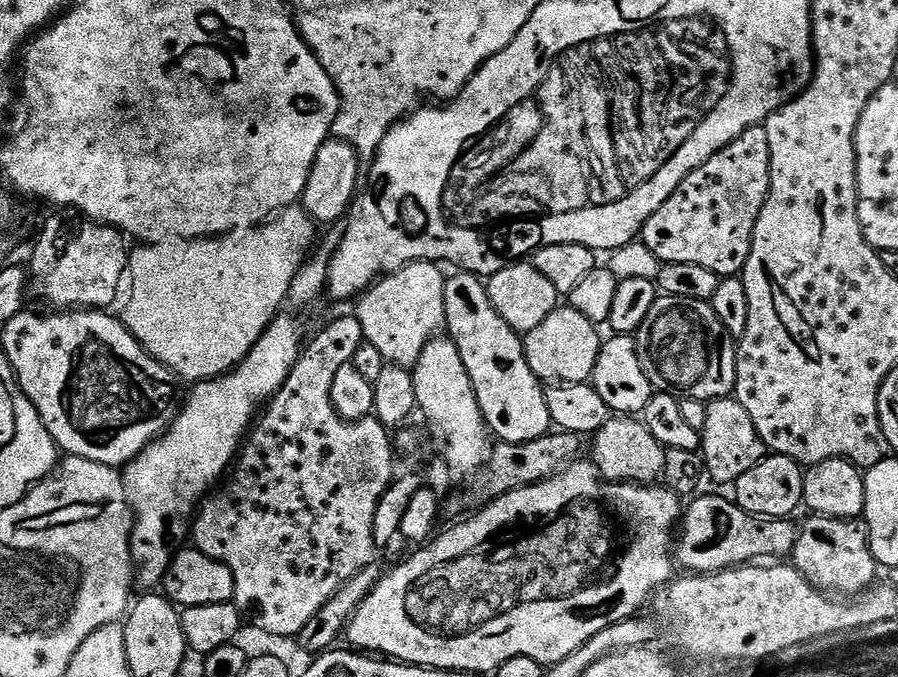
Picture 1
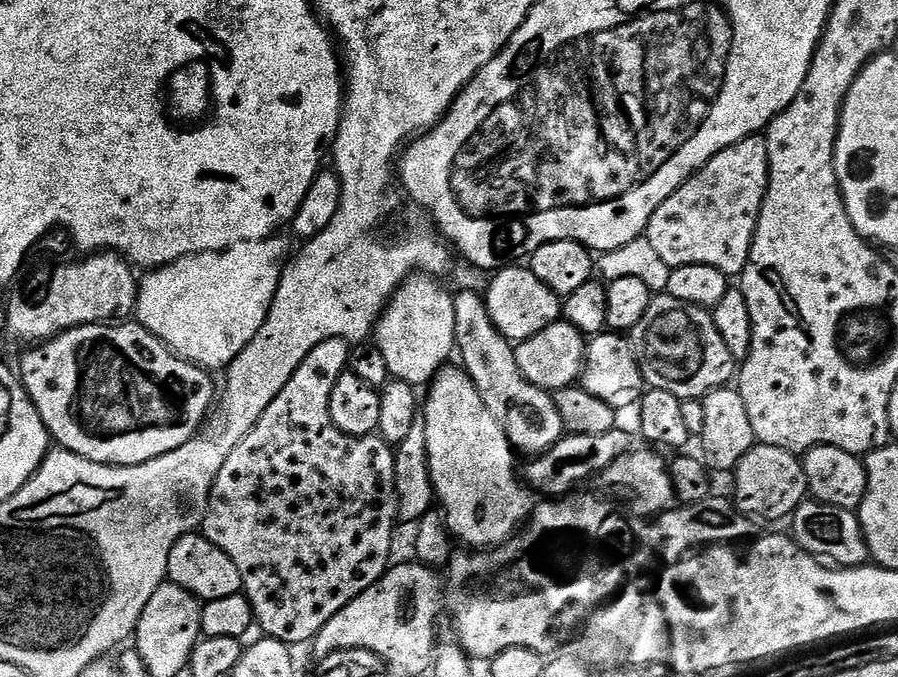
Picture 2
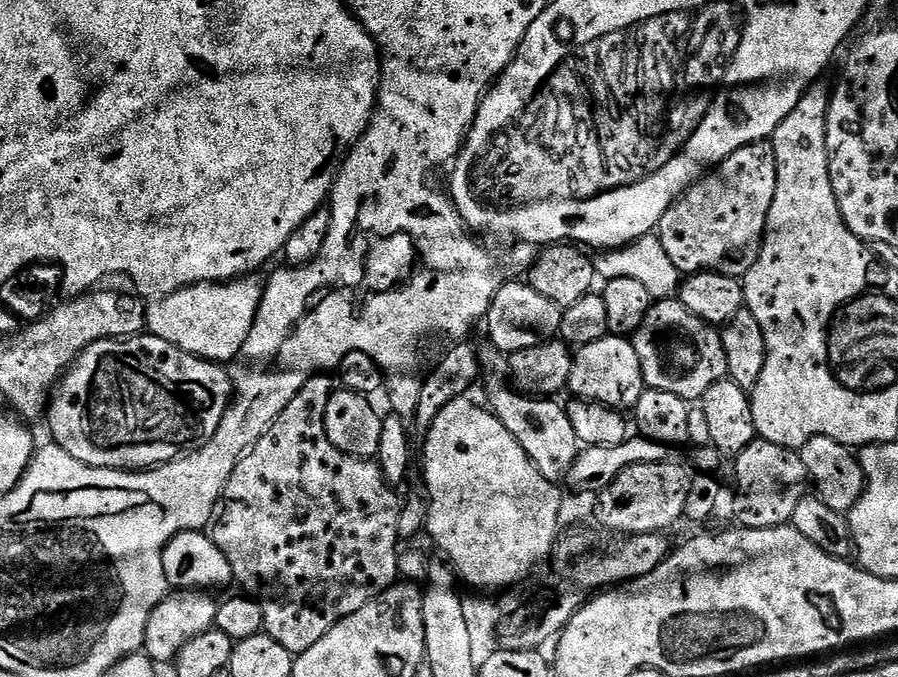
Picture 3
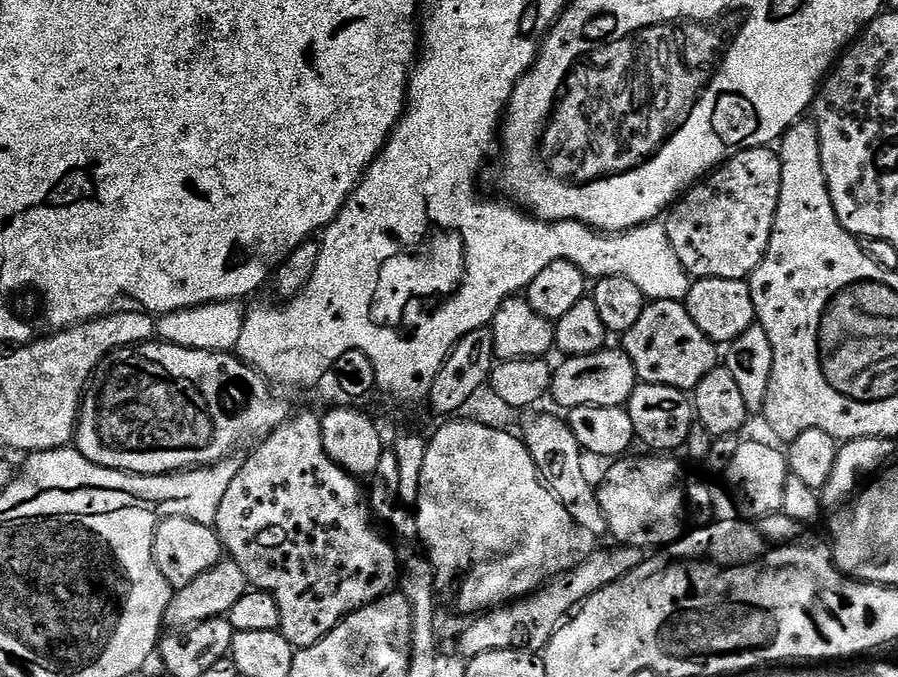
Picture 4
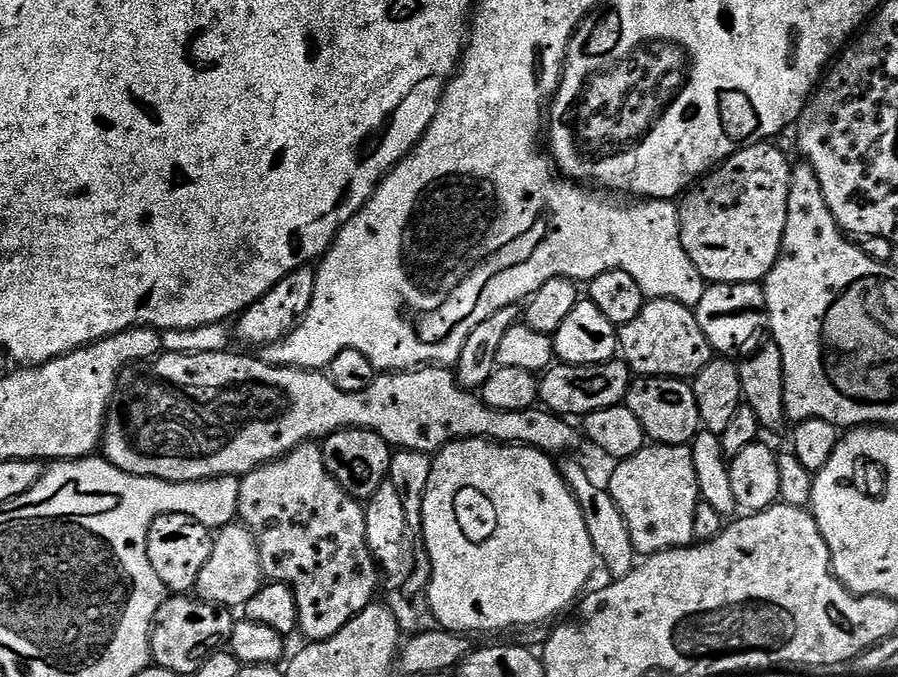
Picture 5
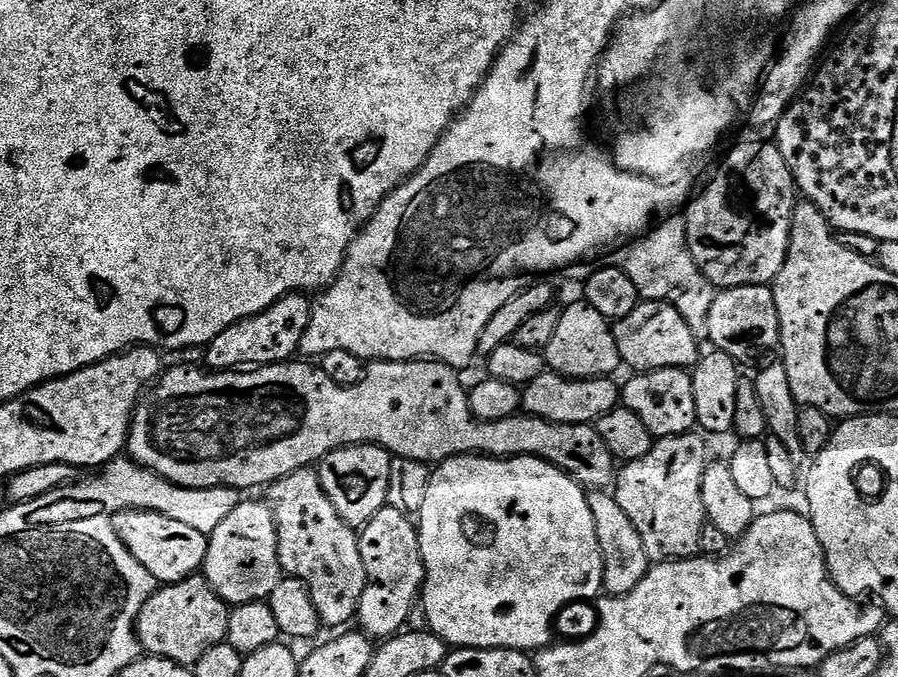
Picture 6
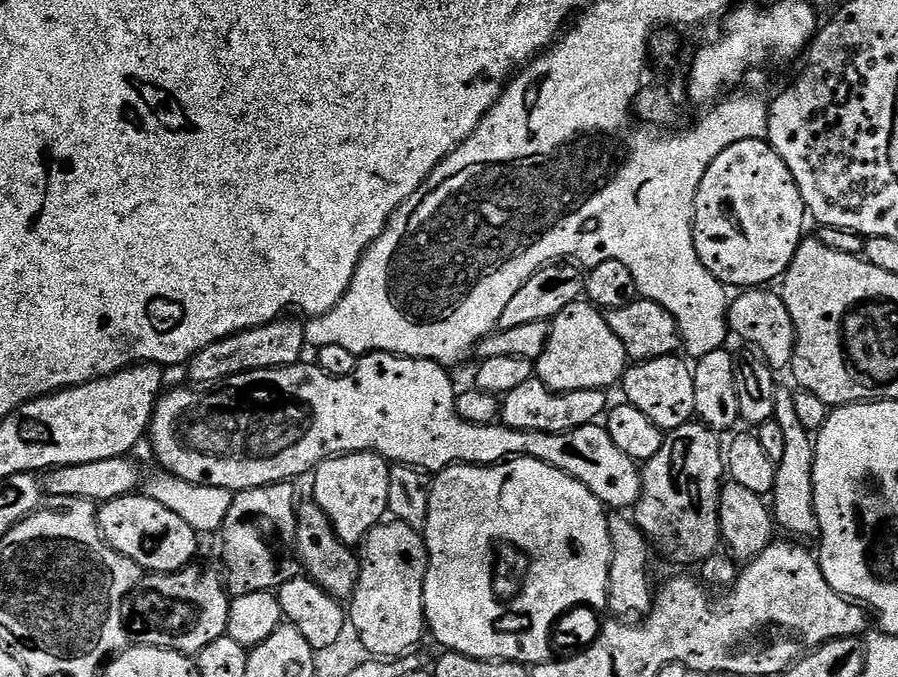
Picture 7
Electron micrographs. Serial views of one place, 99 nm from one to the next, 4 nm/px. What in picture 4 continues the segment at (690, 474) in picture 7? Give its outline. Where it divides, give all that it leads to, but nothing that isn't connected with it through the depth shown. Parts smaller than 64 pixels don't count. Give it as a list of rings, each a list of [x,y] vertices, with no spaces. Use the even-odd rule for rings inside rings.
[[[644,454],[648,456],[629,455],[617,459],[608,468],[604,481],[598,484],[596,497],[602,506],[602,514],[606,514],[608,533],[617,545],[625,548],[641,550],[660,550],[680,539],[685,531],[685,489],[680,486],[680,464],[668,454]]]

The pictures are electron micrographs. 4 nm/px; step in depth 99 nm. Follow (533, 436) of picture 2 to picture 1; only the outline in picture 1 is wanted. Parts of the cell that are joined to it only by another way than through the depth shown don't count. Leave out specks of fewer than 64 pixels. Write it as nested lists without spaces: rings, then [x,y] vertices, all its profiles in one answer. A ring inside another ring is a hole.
[[[463,270],[455,274],[457,276],[449,275],[445,282],[446,332],[458,346],[458,354],[462,354],[462,363],[466,365],[466,374],[470,374],[470,382],[474,386],[474,394],[478,398],[478,406],[482,410],[484,420],[488,423],[489,433],[497,441],[510,444],[534,442],[535,439],[546,436],[553,427],[553,422],[544,397],[545,385],[526,362],[521,333],[513,330],[500,317],[498,310],[494,310],[488,285],[481,277]]]

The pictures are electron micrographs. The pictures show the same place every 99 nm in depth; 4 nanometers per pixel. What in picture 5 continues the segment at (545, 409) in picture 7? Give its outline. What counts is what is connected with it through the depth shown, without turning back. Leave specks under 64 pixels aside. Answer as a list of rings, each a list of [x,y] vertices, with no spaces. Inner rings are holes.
[[[613,358],[605,364],[591,364],[590,366],[574,366],[573,364],[553,363],[539,377],[539,403],[547,411],[561,418],[583,418],[594,410],[615,408],[625,403],[628,394],[628,385],[634,379],[623,359]]]

